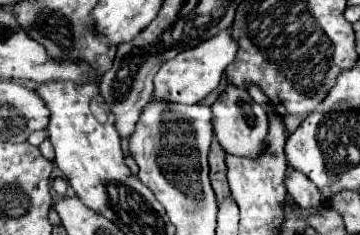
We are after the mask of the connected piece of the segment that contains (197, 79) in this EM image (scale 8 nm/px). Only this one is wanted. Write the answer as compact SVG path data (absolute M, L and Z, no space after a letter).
M230 30L220 32L218 36L198 44L196 48L180 52L176 58L166 60L158 74L154 76L154 92L152 100L166 100L166 102L178 102L178 104L198 104L202 102L218 84L222 78L222 72L226 66L234 60L238 46L230 36Z

